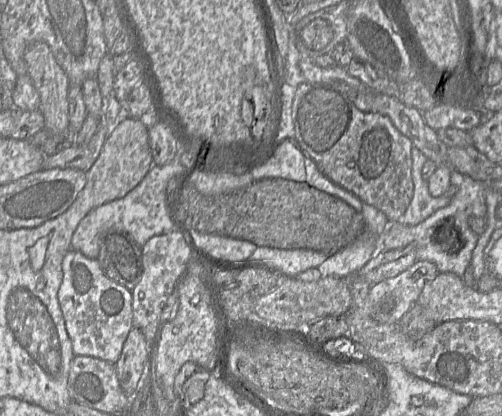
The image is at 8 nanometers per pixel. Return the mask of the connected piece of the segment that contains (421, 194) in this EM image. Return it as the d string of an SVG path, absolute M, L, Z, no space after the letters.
M413 146L412 152L412 181L413 196L402 214L397 220L405 225L417 225L431 216L437 210L446 207L451 199L444 196L433 197L429 193L428 183L422 177L422 167L427 161L427 157Z

